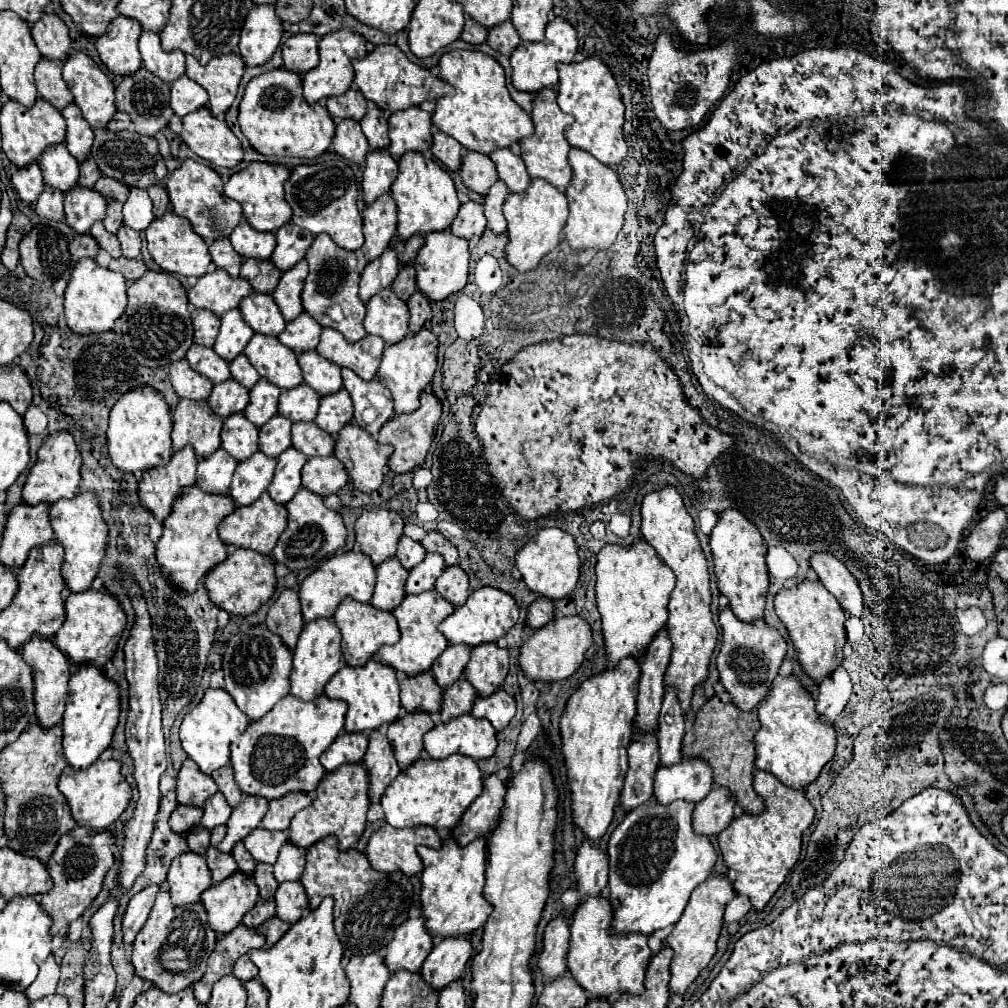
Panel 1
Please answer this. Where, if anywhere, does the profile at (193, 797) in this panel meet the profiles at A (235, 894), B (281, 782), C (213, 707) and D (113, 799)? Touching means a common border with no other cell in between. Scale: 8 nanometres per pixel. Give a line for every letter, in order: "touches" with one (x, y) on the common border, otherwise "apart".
A: apart
B: apart
C: touches (198, 766)
D: apart

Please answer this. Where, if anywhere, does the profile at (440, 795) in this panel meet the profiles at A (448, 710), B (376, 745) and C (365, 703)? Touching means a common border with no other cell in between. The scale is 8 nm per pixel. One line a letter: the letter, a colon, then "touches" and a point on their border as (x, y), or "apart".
A: apart
B: touches (389, 784)
C: apart

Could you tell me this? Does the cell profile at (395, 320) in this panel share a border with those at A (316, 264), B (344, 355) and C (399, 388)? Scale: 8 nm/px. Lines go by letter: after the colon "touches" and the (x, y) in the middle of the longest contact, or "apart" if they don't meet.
A: touches (363, 318)
B: touches (378, 336)
C: touches (399, 340)

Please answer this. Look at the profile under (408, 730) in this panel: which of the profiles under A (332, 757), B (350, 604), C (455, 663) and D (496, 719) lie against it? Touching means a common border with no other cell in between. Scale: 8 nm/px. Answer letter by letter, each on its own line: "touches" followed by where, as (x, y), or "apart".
A: apart
B: apart
C: apart
D: apart

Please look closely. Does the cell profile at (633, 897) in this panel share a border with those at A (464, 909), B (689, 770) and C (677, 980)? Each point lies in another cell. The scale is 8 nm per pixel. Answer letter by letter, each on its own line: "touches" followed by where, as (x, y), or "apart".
A: apart
B: touches (673, 800)
C: touches (689, 899)

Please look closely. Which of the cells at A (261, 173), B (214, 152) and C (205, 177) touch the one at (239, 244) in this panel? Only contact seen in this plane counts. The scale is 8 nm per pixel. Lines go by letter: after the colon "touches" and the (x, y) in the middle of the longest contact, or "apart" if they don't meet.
A: touches (255, 228)
B: apart
C: touches (234, 227)

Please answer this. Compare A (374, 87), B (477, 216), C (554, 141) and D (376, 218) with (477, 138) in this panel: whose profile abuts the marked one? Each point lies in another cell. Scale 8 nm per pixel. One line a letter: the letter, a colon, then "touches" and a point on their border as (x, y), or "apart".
A: touches (449, 83)
B: apart
C: touches (533, 128)
D: apart

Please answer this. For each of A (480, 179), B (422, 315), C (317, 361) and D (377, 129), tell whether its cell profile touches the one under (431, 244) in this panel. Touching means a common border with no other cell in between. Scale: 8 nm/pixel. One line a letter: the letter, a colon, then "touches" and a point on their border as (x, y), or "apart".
A: apart
B: touches (424, 293)
C: apart
D: apart

